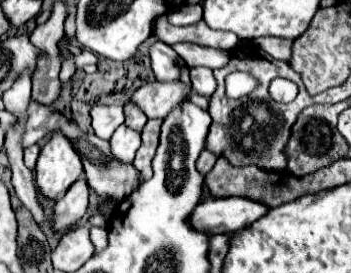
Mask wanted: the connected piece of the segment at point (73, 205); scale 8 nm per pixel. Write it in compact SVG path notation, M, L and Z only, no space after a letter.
M81 178L67 190L63 198L55 202L53 216L51 216L51 230L59 232L75 226L85 216L87 206L89 206L89 188L87 182Z

